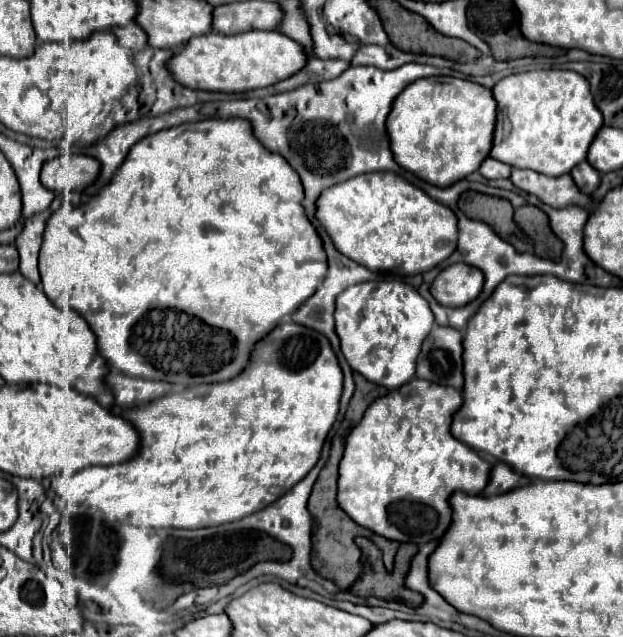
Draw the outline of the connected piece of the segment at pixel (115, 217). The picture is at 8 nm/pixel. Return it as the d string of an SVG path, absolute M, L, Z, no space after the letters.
M214 118L156 132L132 146L128 158L118 168L112 182L102 188L94 200L74 208L68 214L60 208L50 216L40 250L40 276L44 294L58 308L72 308L78 312L96 334L100 354L110 362L110 366L116 366L124 374L158 378L162 382L184 386L232 380L236 374L242 374L242 370L248 368L256 342L260 342L264 334L272 332L278 320L294 314L316 292L320 280L326 278L328 258L314 226L306 218L302 198L304 188L300 176L292 170L292 166L288 166L288 162L284 162L284 158L280 158L280 154L272 154L262 142L254 138L250 122L244 118Z

